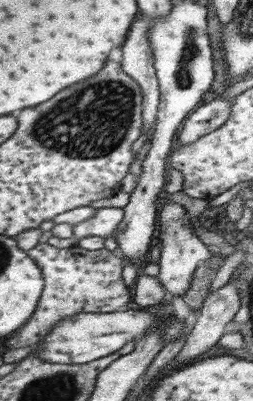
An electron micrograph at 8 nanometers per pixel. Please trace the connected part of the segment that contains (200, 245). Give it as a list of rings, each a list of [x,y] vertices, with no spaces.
[[[166,202],[161,208],[159,218],[159,229],[161,232],[161,273],[158,275],[162,284],[165,286],[168,294],[172,296],[184,296],[186,290],[190,288],[190,282],[196,274],[196,268],[204,260],[212,258],[213,249],[206,246],[196,234],[192,231],[192,222],[190,222],[189,214],[186,212],[186,208],[182,204],[176,204],[176,202]]]

